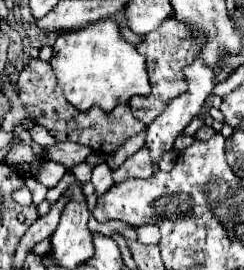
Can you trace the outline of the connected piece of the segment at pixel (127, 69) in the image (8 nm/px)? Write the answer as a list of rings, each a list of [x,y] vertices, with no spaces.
[[[102,19],[76,31],[60,33],[54,43],[50,65],[64,97],[78,111],[88,111],[94,105],[102,111],[112,111],[116,105],[128,103],[134,95],[148,95],[150,91],[144,55],[120,37],[120,27],[112,19]]]

